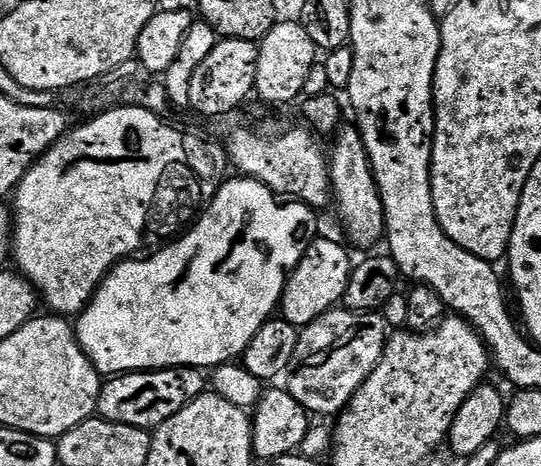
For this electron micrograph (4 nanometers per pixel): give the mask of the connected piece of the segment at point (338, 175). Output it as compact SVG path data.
M350 124L346 126L335 133L336 140L328 156L330 185L335 205L338 204L338 214L343 219L344 230L351 244L366 252L369 251L366 249L383 241L384 209L359 129Z

